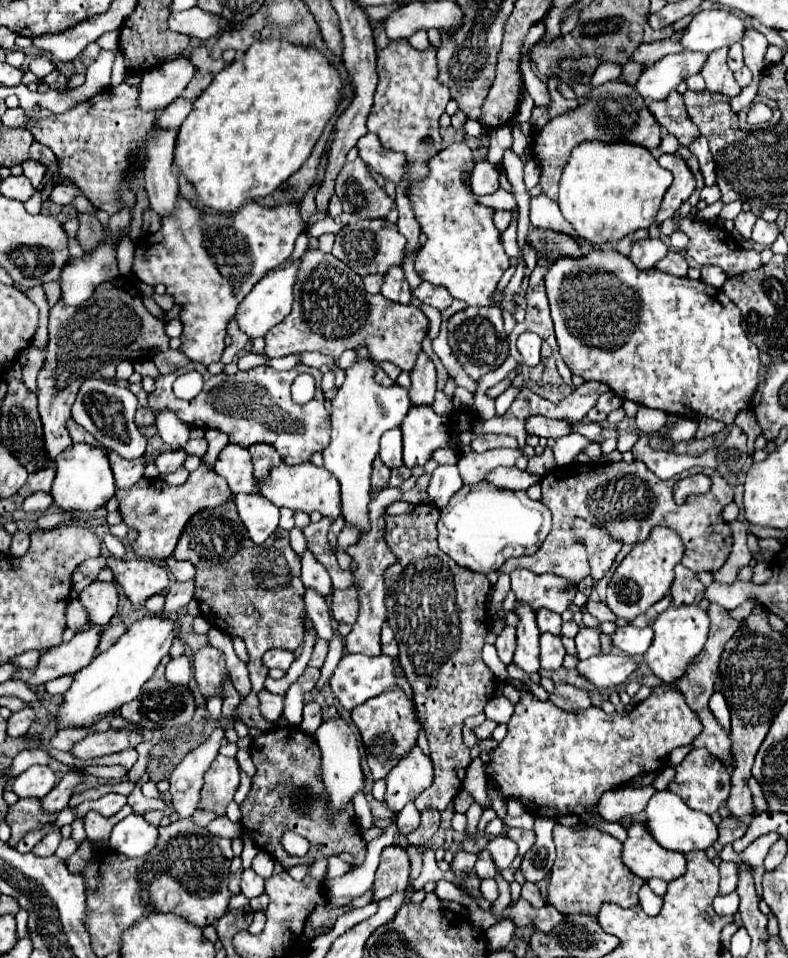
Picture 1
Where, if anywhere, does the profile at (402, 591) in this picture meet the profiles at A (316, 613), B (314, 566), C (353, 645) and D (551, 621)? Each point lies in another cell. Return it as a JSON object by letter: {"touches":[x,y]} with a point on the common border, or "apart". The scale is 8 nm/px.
{"A":"apart","B":"apart","C":{"touches":[387,566]},"D":"apart"}

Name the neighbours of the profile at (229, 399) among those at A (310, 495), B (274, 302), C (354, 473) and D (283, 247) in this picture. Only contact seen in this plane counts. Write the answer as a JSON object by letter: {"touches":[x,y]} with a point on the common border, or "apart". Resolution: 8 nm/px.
{"A":{"touches":[295,464]},"B":"apart","C":{"touches":[329,432]},"D":{"touches":[200,362]}}

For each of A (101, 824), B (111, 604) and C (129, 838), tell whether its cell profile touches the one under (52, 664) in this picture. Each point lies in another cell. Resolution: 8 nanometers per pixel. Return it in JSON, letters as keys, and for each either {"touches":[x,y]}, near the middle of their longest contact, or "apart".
{"A":"apart","B":{"touches":[96,624]},"C":"apart"}

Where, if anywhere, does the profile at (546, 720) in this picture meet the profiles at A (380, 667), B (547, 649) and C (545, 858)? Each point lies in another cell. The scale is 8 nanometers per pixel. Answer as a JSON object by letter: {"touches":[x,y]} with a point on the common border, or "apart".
{"A":"apart","B":"apart","C":{"touches":[546,817]}}

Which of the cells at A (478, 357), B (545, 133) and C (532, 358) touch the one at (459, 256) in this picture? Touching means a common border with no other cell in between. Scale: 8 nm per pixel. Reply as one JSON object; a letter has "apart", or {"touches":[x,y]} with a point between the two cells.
{"A":{"touches":[481,306]},"B":"apart","C":"apart"}

